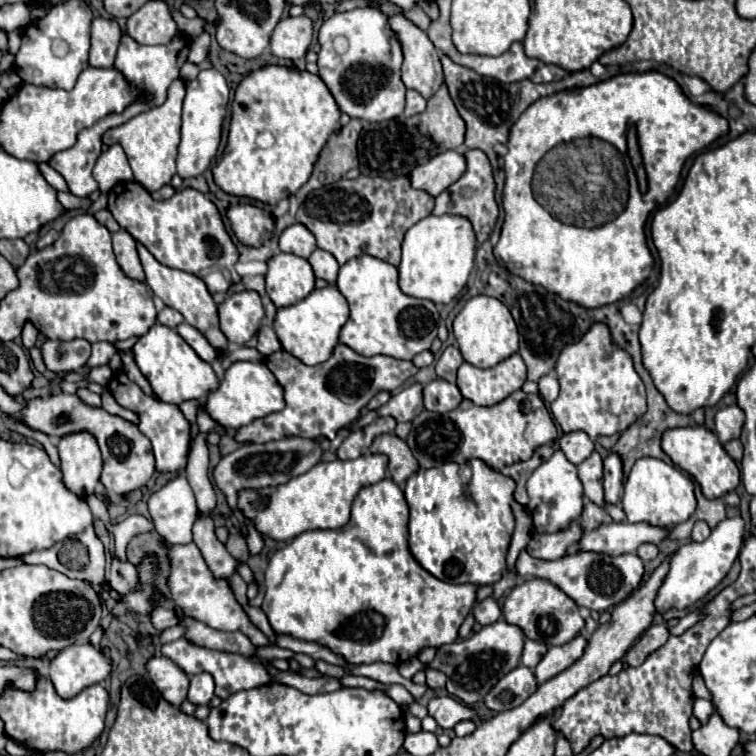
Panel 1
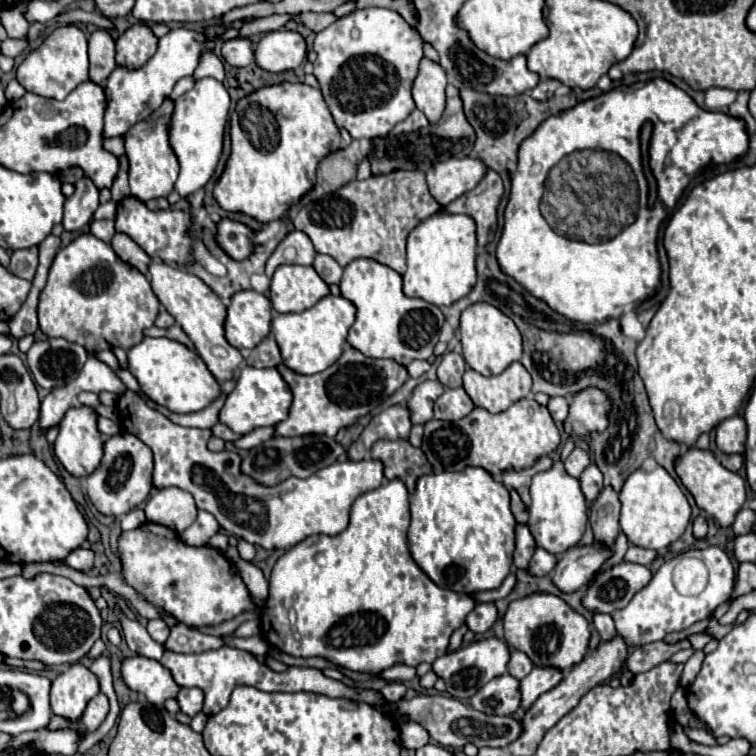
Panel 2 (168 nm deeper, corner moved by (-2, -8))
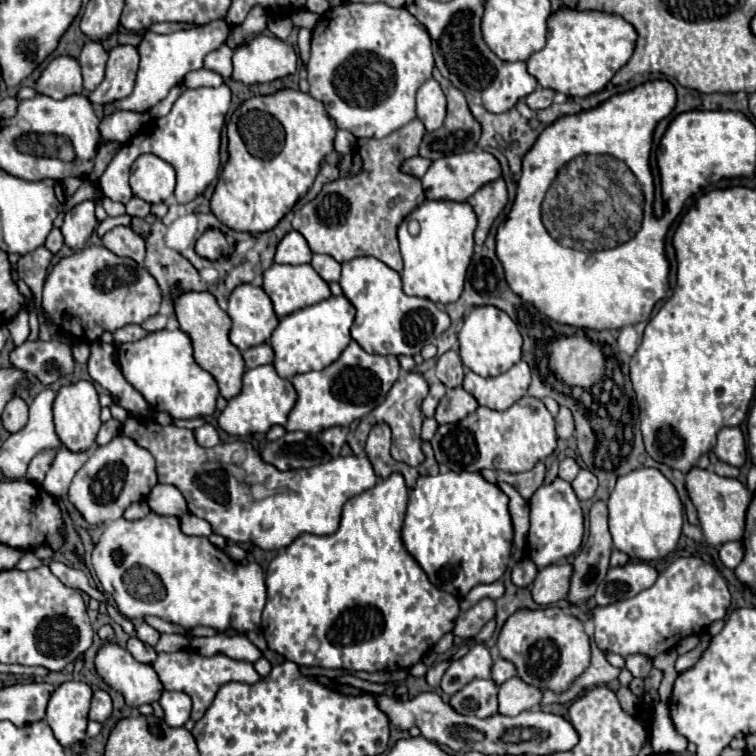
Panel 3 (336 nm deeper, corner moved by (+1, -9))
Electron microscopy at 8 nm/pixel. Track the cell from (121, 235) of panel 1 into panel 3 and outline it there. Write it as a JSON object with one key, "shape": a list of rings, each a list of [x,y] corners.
{"shape":[[[116,226],[114,230],[106,232],[102,236],[102,244],[118,256],[128,256],[138,264],[144,262],[144,254],[146,254],[144,238],[138,232],[134,232],[130,226]]]}

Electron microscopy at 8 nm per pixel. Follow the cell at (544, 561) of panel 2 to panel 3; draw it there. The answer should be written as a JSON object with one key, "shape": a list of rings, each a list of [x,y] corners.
{"shape":[[[524,558],[522,562],[518,562],[518,564],[512,568],[510,578],[512,578],[512,584],[514,584],[514,586],[526,588],[526,586],[532,584],[532,580],[536,578],[536,574],[538,574],[538,568],[532,564],[530,558]]]}

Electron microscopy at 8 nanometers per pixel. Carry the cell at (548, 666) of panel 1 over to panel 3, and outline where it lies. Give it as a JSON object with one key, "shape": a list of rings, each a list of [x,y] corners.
{"shape":[[[518,676],[498,686],[498,712],[504,716],[518,716],[540,704],[542,690],[524,684]]]}

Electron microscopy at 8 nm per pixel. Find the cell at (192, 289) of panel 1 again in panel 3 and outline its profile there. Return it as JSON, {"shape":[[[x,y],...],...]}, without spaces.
{"shape":[[[188,292],[178,296],[174,300],[174,310],[178,316],[180,328],[190,336],[194,344],[194,360],[198,362],[198,366],[216,378],[220,386],[220,394],[226,400],[238,396],[242,390],[242,376],[246,372],[246,366],[244,366],[240,350],[228,340],[228,332],[232,328],[230,316],[218,306],[216,298],[210,292]]]}

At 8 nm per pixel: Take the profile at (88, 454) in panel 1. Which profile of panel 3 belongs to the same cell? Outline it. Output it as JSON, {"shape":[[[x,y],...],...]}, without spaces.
{"shape":[[[78,380],[72,384],[62,386],[56,392],[54,400],[54,426],[56,434],[62,440],[62,444],[74,452],[80,450],[90,450],[96,442],[96,434],[100,430],[100,402],[98,402],[98,392],[92,382]]]}

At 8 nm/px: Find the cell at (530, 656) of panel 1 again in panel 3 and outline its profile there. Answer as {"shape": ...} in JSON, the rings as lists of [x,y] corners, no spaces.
{"shape":[[[502,658],[494,660],[494,664],[492,664],[492,676],[490,678],[496,682],[496,686],[500,686],[502,682],[506,682],[506,680],[510,680],[514,676],[516,676],[516,668],[514,668],[512,662],[502,660]]]}

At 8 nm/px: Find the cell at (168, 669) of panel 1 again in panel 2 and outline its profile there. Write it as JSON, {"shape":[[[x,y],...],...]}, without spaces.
{"shape":[[[129,657],[123,661],[123,679],[129,689],[141,693],[153,705],[163,705],[167,699],[175,699],[179,685],[175,683],[171,671],[155,659],[147,657]]]}

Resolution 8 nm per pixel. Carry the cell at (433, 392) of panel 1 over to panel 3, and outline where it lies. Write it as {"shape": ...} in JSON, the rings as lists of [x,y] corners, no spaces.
{"shape":[[[462,386],[450,388],[436,408],[436,420],[438,420],[438,424],[460,422],[468,414],[472,414],[476,408],[478,408],[476,398],[472,394],[468,394]]]}

